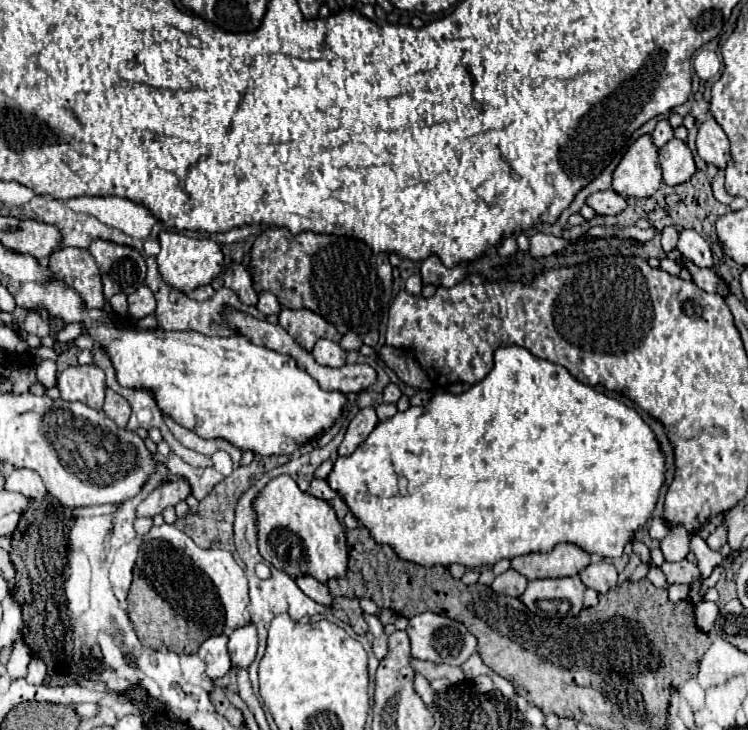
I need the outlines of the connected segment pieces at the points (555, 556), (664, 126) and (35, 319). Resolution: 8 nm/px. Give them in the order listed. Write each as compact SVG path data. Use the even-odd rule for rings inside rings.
M557 544L545 554L525 554L511 560L513 570L523 574L527 580L537 578L565 578L575 576L591 562L591 554L575 544Z
M659 120L657 126L655 126L655 130L653 130L653 142L655 142L655 146L661 148L661 146L665 146L671 138L673 138L673 128L671 128L671 124L669 124L667 120Z
M27 312L27 316L25 316L25 330L29 334L39 336L39 338L51 334L51 330L47 330L47 322L43 322L37 312Z

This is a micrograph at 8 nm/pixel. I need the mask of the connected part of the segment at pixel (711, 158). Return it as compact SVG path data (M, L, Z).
M707 118L699 126L697 152L707 164L715 164L717 168L727 166L727 162L729 162L729 138L723 132L723 128L715 122L715 118Z

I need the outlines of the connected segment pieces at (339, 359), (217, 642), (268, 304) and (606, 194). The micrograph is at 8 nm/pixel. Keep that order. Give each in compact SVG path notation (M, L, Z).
M325 338L317 340L311 354L317 360L317 364L321 364L321 366L339 368L339 366L345 364L345 350L341 350L341 346L337 342L331 342L331 340L325 340Z
M225 634L203 642L197 656L207 664L207 676L211 680L217 680L231 670L231 662L227 658L227 636Z
M261 292L259 302L257 302L257 310L265 316L271 316L271 314L277 314L281 310L281 306L279 306L277 298L271 292Z
M603 190L603 192L595 192L587 198L587 204L597 210L599 214L621 214L627 208L627 198L617 194L615 190Z

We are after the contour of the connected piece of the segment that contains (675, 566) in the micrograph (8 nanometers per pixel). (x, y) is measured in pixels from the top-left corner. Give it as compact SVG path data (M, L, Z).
M681 560L681 562L663 562L659 566L667 578L669 584L693 584L695 580L701 578L697 564L689 562L689 560Z

